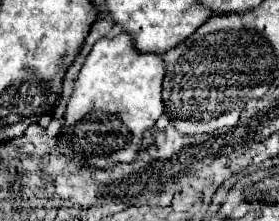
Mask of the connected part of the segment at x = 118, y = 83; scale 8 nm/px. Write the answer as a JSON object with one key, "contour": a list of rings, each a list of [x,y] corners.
{"contour":[[[127,34],[95,42],[65,108],[65,124],[57,136],[61,154],[77,164],[101,170],[119,162],[133,162],[141,152],[143,132],[153,128],[163,114],[163,102],[155,92],[155,88],[161,88],[165,74],[161,60],[157,54],[135,54]]]}

